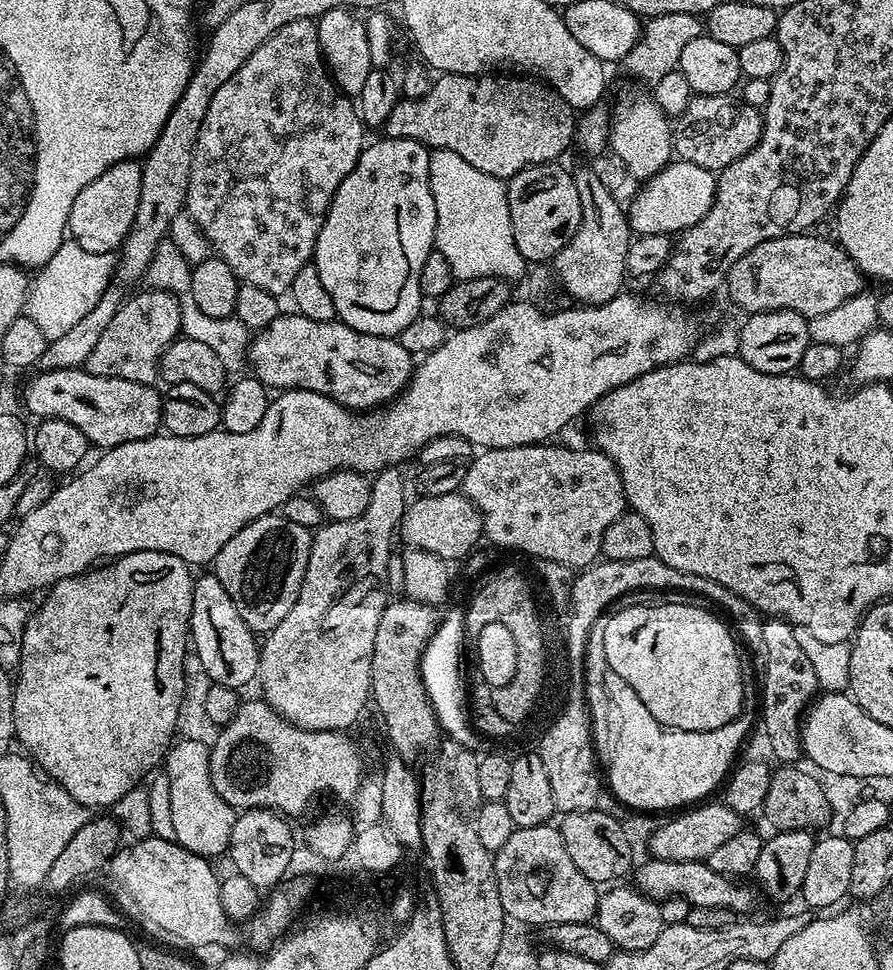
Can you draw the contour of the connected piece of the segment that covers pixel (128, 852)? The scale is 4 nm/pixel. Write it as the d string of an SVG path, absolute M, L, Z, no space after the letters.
M151 834L137 844L121 847L108 861L106 873L112 883L111 895L115 903L129 917L141 920L148 928L153 928L160 936L173 940L176 944L185 944L188 948L196 948L199 944L228 944L232 940L233 921L222 910L220 898L221 877L211 868L205 857L194 854L177 844L175 840L163 840Z

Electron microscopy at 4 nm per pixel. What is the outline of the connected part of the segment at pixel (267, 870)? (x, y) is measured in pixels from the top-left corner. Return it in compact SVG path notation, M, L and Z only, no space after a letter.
M249 808L241 811L231 828L228 843L227 855L233 864L231 867L261 890L279 885L285 879L284 874L294 856L294 836L289 824L275 809Z

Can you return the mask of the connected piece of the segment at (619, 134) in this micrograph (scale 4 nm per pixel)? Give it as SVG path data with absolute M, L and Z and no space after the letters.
M624 92L620 101L610 112L610 131L608 142L610 152L620 159L620 164L636 179L636 182L646 182L658 170L662 170L673 159L672 147L673 125L664 111L656 105L656 101L640 92Z

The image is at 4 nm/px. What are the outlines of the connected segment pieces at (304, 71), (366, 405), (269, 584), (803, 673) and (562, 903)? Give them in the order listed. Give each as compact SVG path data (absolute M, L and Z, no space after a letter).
M308 19L282 26L250 54L246 62L242 63L241 68L230 78L230 82L218 86L214 98L210 98L206 118L202 118L202 130L198 130L198 142L194 142L194 158L190 162L190 186L186 190L186 202L184 203L187 216L195 222L198 230L202 230L202 234L208 240L209 249L219 256L222 262L226 262L230 270L234 270L237 280L241 284L270 290L270 294L277 297L291 289L298 270L302 270L302 266L306 266L313 259L318 230L322 226L324 215L328 212L332 196L336 193L342 178L346 178L346 174L354 170L360 153L366 147L366 139L364 140L366 125L360 118L357 105L336 87L332 77L328 74L324 55L320 53L316 25L315 19Z
M282 314L278 318L274 318L270 322L268 328L261 328L251 337L248 345L247 367L250 369L251 375L264 383L265 388L269 390L299 390L302 392L317 392L326 398L330 398L334 402L338 402L344 408L353 410L371 410L381 407L390 400L396 399L400 395L400 391L408 385L408 379L412 377L412 369L414 367L414 358L406 350L406 346L400 344L399 339L390 336L375 336L374 334L362 334L358 330L354 330L350 326L341 324L339 319L327 320L326 322L314 322L310 318L299 314Z
M269 514L251 520L220 548L214 561L214 574L218 582L226 586L226 594L230 594L234 606L238 606L242 622L246 622L253 632L267 634L290 614L290 606L294 606L302 590L311 545L309 529L297 526L279 514Z
M768 618L764 620L764 625L762 626L762 642L766 642L766 650L764 651L762 657L762 663L764 663L764 684L762 680L762 691L758 696L758 716L762 721L764 720L764 732L768 735L768 744L772 747L772 752L774 755L780 759L779 763L784 766L792 766L797 763L796 759L801 759L802 756L802 745L800 742L800 730L802 727L802 721L804 718L804 713L806 709L811 705L812 701L816 699L818 693L821 691L820 683L818 682L818 678L814 675L814 669L812 667L812 663L810 662L809 656L804 653L802 650L802 645L799 644L797 640L794 639L794 627L789 624L787 620L781 620L779 618Z
M555 825L513 829L509 841L495 853L493 860L506 916L526 922L531 928L571 922L586 924L595 919L599 889L571 861Z

